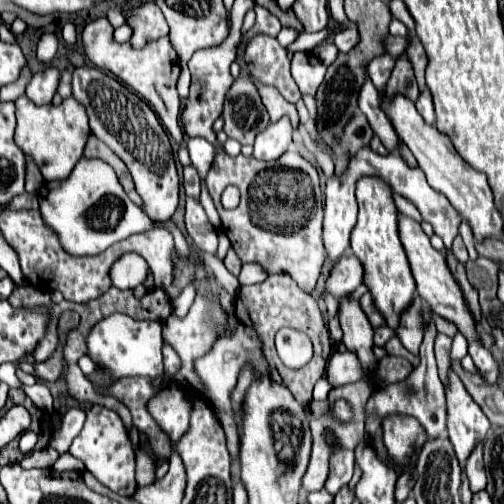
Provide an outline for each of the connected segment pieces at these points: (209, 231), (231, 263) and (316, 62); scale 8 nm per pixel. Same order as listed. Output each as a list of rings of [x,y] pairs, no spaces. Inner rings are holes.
[[[186,197],[186,231],[194,247],[206,253],[216,253],[218,247],[216,229],[210,225],[202,203],[194,197]]]
[[[232,247],[228,249],[228,253],[226,253],[226,257],[224,257],[224,265],[226,265],[226,269],[228,269],[232,275],[238,275],[238,273],[240,273],[242,263],[240,263],[240,259],[238,259],[238,255],[234,253]]]
[[[294,53],[292,57],[292,77],[302,93],[314,95],[326,73],[324,63],[312,53]]]

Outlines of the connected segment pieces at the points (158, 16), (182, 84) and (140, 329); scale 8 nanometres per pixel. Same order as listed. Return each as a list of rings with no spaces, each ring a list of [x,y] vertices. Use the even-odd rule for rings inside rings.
[[[146,3],[134,9],[128,17],[128,25],[134,29],[134,35],[130,39],[134,47],[144,47],[148,41],[168,35],[168,23],[158,5],[154,3]]]
[[[185,63],[180,64],[181,72],[177,81],[177,90],[180,98],[187,99],[189,95],[189,87],[191,84],[191,74]]]
[[[114,313],[106,319],[102,319],[88,335],[88,355],[98,365],[106,365],[110,369],[110,375],[114,379],[122,377],[162,377],[176,373],[180,361],[178,355],[164,345],[162,349],[162,323],[158,321],[136,321],[132,317],[126,317],[122,313]],[[164,353],[164,361],[162,361]]]

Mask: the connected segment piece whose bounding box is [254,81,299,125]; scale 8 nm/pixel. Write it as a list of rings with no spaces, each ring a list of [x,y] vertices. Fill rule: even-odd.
[[[254,81],[260,97],[262,97],[262,103],[264,107],[268,109],[268,113],[271,121],[275,122],[282,117],[282,115],[288,115],[290,117],[292,125],[299,123],[299,116],[296,107],[292,103],[288,103],[280,93],[278,89],[274,87],[268,87],[268,85],[262,85],[260,81]]]

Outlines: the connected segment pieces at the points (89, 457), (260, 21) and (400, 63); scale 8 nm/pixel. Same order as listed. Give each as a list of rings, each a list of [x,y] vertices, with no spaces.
[[[94,405],[92,409],[88,409],[84,429],[74,437],[68,451],[76,459],[80,459],[86,465],[86,471],[90,471],[104,487],[108,487],[110,491],[122,497],[134,497],[138,489],[134,447],[132,447],[128,431],[118,413],[114,413],[112,409],[100,407],[100,405]]]
[[[256,5],[254,11],[256,11],[256,25],[244,35],[244,41],[248,41],[248,37],[252,37],[254,33],[266,33],[266,35],[276,37],[282,29],[280,19],[276,15],[272,15],[266,7],[260,7],[260,5]]]
[[[400,55],[396,57],[396,65],[392,69],[392,75],[386,83],[386,95],[394,95],[394,93],[402,93],[406,95],[408,99],[416,101],[418,97],[418,83],[416,83],[416,77],[414,77],[414,69],[412,69],[412,63],[406,55]]]

